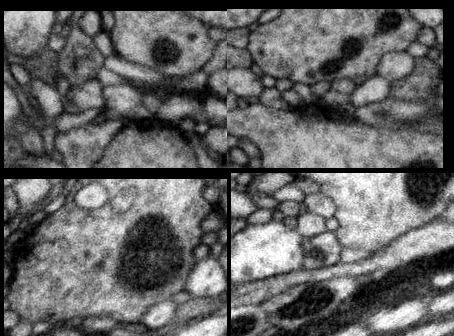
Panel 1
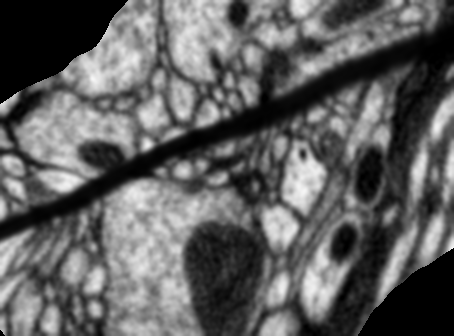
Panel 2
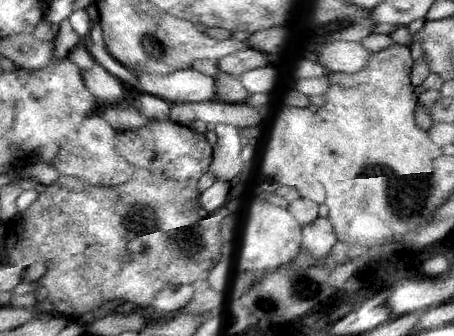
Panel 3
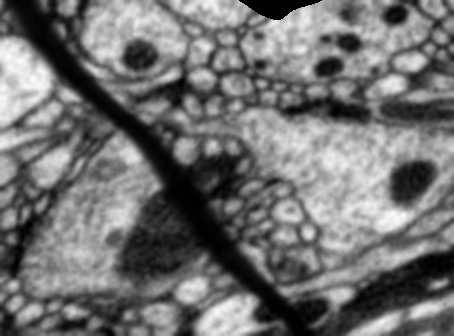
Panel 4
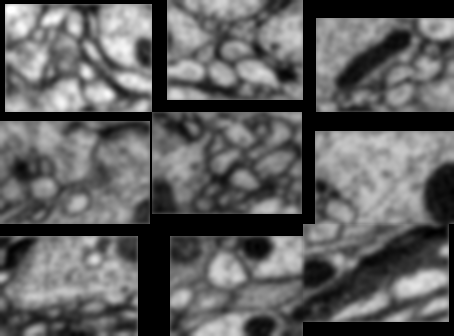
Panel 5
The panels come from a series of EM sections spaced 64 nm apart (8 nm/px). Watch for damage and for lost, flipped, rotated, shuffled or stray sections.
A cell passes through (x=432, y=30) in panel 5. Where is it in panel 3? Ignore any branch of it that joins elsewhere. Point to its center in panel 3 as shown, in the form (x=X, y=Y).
(x=406, y=7)

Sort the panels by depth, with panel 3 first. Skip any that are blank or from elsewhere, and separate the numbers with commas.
3, 5, 1, 4, 2

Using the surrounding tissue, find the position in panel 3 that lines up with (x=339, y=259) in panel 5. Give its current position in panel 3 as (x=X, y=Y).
(x=332, y=276)

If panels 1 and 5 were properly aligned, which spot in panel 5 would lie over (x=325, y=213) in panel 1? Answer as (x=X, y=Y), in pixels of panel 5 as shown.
(x=346, y=219)

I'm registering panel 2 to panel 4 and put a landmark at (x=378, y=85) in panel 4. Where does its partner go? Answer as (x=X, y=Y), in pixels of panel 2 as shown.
(x=290, y=7)

